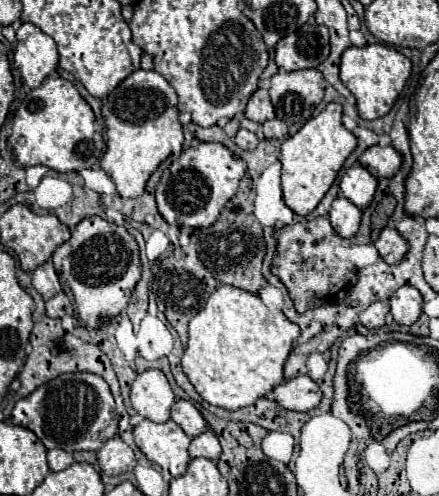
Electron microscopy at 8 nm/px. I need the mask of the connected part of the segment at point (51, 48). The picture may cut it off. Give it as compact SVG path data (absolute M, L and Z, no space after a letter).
M22 23L16 31L18 45L14 63L28 87L40 87L42 81L58 67L56 43L32 23Z

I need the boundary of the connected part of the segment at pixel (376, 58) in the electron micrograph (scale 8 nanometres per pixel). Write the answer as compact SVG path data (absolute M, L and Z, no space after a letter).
M374 43L366 47L348 47L342 53L340 61L340 79L356 97L356 107L362 119L384 117L392 109L398 95L402 93L410 77L410 71L412 71L410 59L384 43Z

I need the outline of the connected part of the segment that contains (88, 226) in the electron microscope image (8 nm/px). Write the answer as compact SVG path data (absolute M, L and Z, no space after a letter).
M102 217L82 219L72 237L54 251L52 261L60 283L74 297L74 313L86 329L100 329L104 319L118 317L126 309L142 273L136 239L126 227Z

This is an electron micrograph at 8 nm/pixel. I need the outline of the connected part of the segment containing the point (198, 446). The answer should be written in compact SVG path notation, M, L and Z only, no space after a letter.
M206 431L206 433L192 439L190 457L204 457L204 459L210 459L210 461L220 459L220 443L218 443L214 431Z

